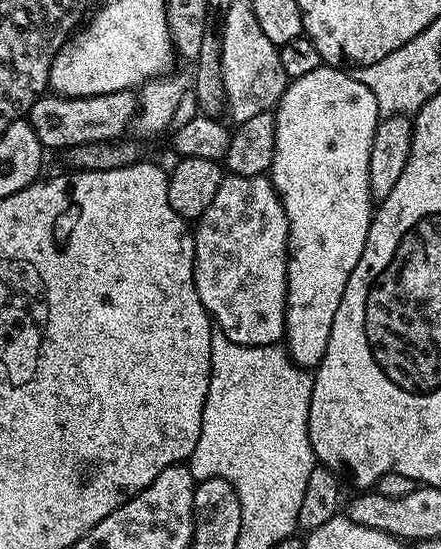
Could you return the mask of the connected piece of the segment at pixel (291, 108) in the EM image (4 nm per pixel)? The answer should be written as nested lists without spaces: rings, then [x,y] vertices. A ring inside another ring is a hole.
[[[321,65],[314,68],[307,76],[291,79],[274,107],[276,115],[276,131],[274,132],[274,160],[270,177],[276,194],[280,197],[282,208],[288,217],[288,291],[286,292],[286,312],[284,313],[284,336],[288,355],[292,361],[301,364],[319,364],[322,356],[326,356],[326,344],[330,344],[330,328],[334,324],[334,312],[338,312],[338,304],[342,304],[342,296],[346,292],[346,284],[350,280],[350,272],[354,272],[354,264],[358,264],[358,256],[362,256],[362,248],[366,244],[368,229],[374,213],[374,199],[370,192],[370,148],[374,144],[376,125],[382,117],[373,92],[359,83],[352,72],[344,68]]]

